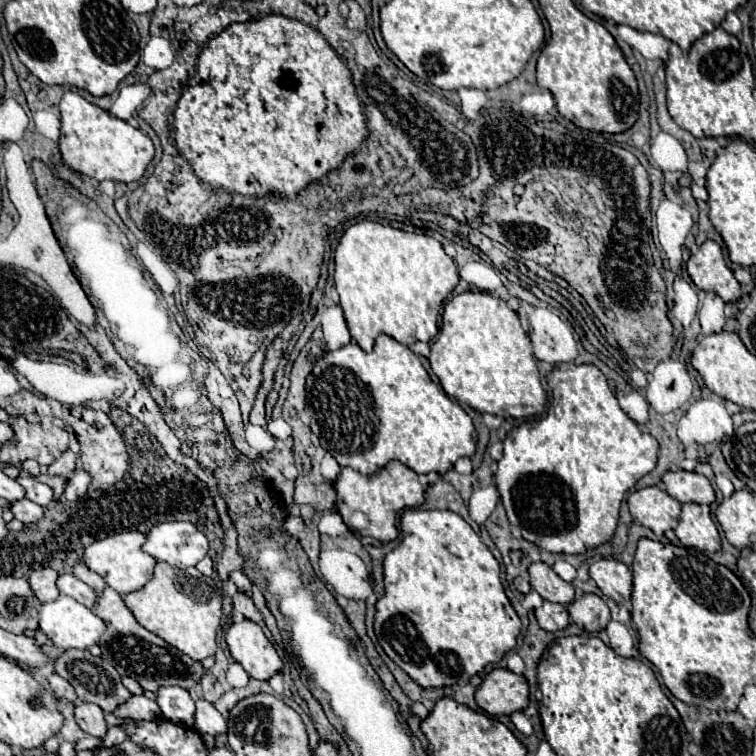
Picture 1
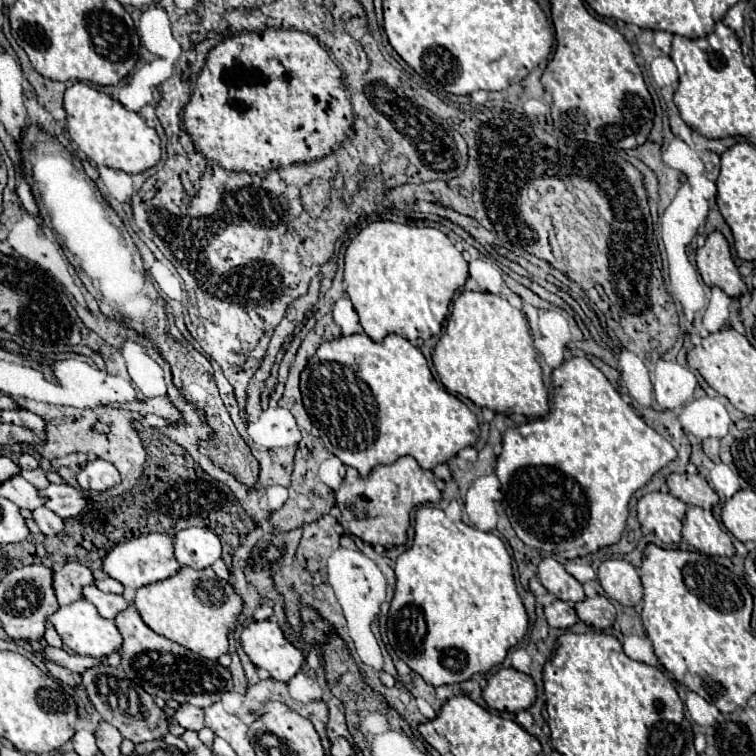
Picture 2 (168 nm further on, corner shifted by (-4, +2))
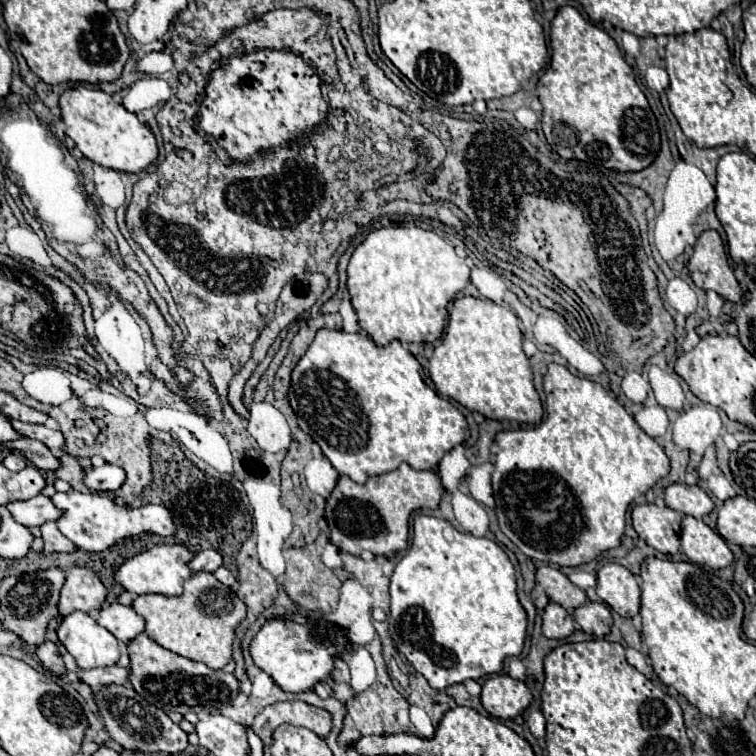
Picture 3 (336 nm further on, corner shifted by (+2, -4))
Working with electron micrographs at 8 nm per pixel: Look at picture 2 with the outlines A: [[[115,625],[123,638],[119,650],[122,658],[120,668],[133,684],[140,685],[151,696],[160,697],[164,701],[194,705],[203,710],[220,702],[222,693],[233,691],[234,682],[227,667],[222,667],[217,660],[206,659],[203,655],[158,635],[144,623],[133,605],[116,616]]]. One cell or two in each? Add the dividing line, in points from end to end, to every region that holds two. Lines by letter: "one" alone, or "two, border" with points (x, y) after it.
A: one

